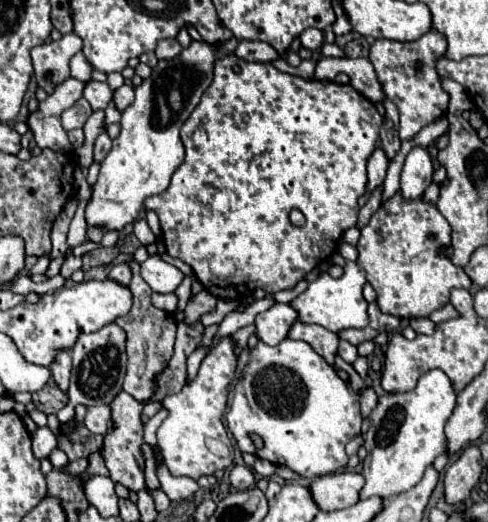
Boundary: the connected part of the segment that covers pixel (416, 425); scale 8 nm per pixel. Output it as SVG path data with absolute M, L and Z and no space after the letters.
M430 370L420 376L418 386L404 394L384 394L378 398L378 406L370 414L370 430L364 434L364 448L368 456L364 460L366 486L360 498L382 496L390 498L416 486L424 470L434 462L438 454L448 448L444 424L456 408L458 394L452 388L450 378L442 370Z

